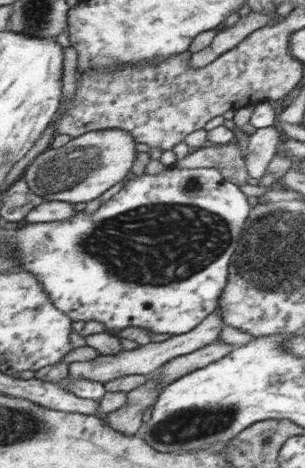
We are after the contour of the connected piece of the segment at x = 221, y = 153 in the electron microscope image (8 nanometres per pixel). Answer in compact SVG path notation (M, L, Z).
M235 141L223 145L205 144L192 149L192 152L185 157L175 160L171 167L179 169L215 168L237 185L250 181L244 164L243 151L239 150Z

